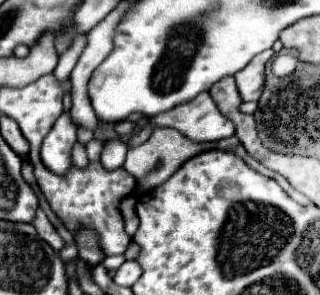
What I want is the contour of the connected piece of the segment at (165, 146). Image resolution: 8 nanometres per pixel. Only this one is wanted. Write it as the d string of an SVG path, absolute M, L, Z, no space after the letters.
M155 127L153 133L151 133L151 137L149 137L145 143L141 143L141 145L137 145L137 147L129 147L129 151L127 151L127 159L125 159L123 167L125 167L137 181L141 181L141 183L145 185L143 191L149 191L149 189L159 187L161 183L165 183L165 181L167 181L167 179L169 179L169 177L171 177L171 175L173 175L173 173L175 173L187 159L199 155L201 151L209 151L209 149L233 151L233 153L237 153L245 163L249 163L249 167L257 169L259 173L263 173L263 175L275 179L277 183L283 179L279 173L267 169L267 167L261 165L257 159L253 159L253 157L245 151L245 147L241 145L241 141L239 141L235 135L231 135L231 137L227 137L227 139L221 139L219 143L191 143L185 135L181 135L179 131L169 129L169 127Z

